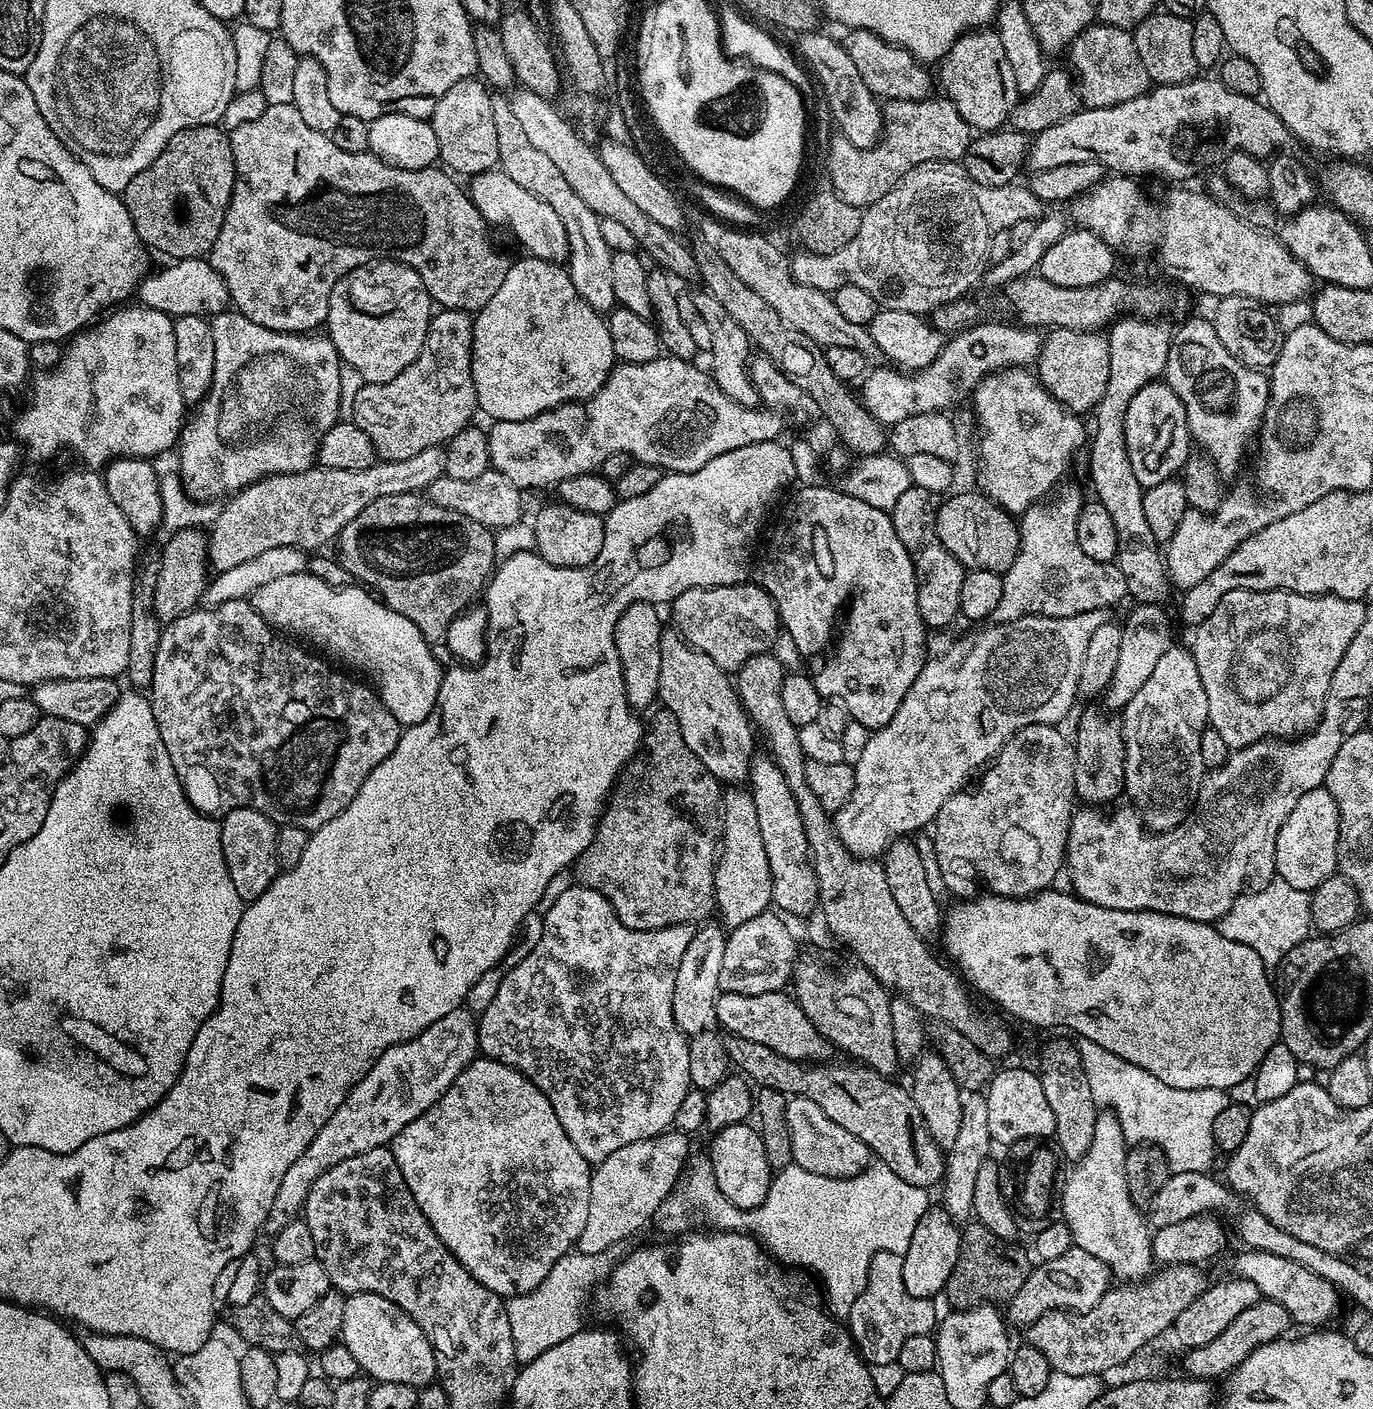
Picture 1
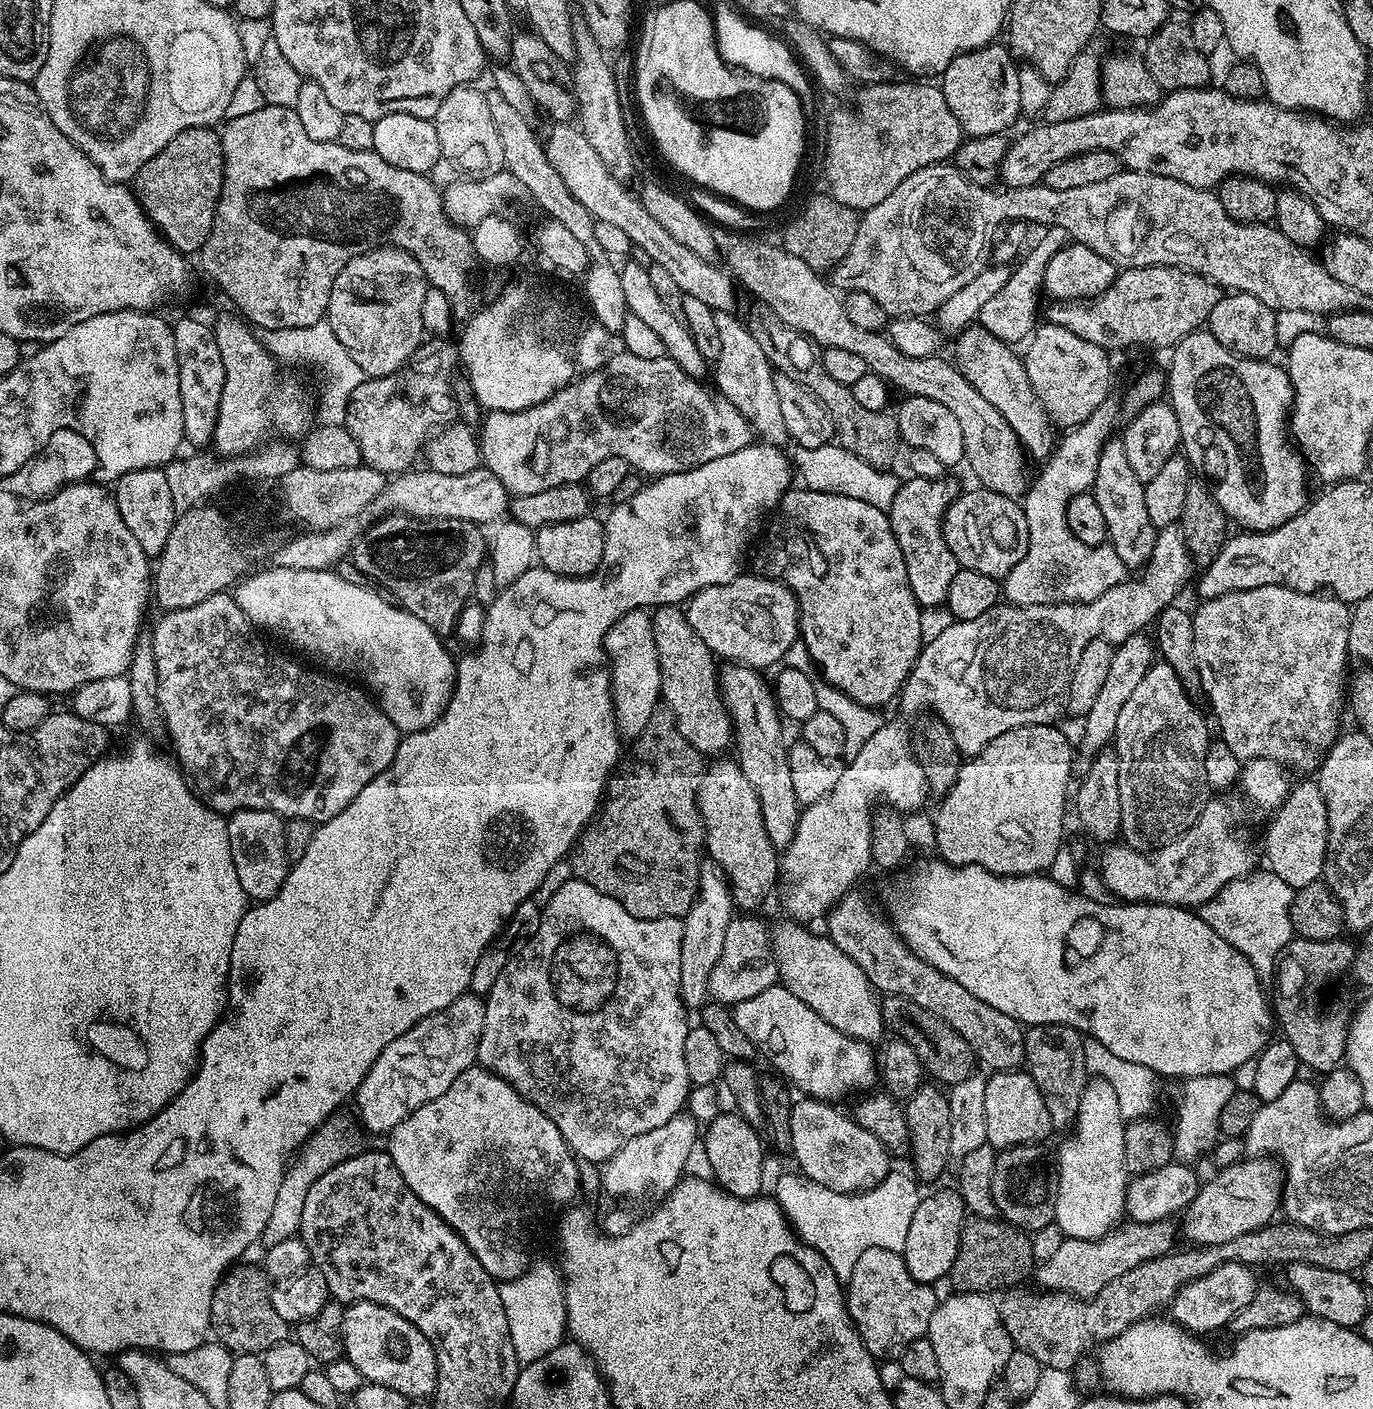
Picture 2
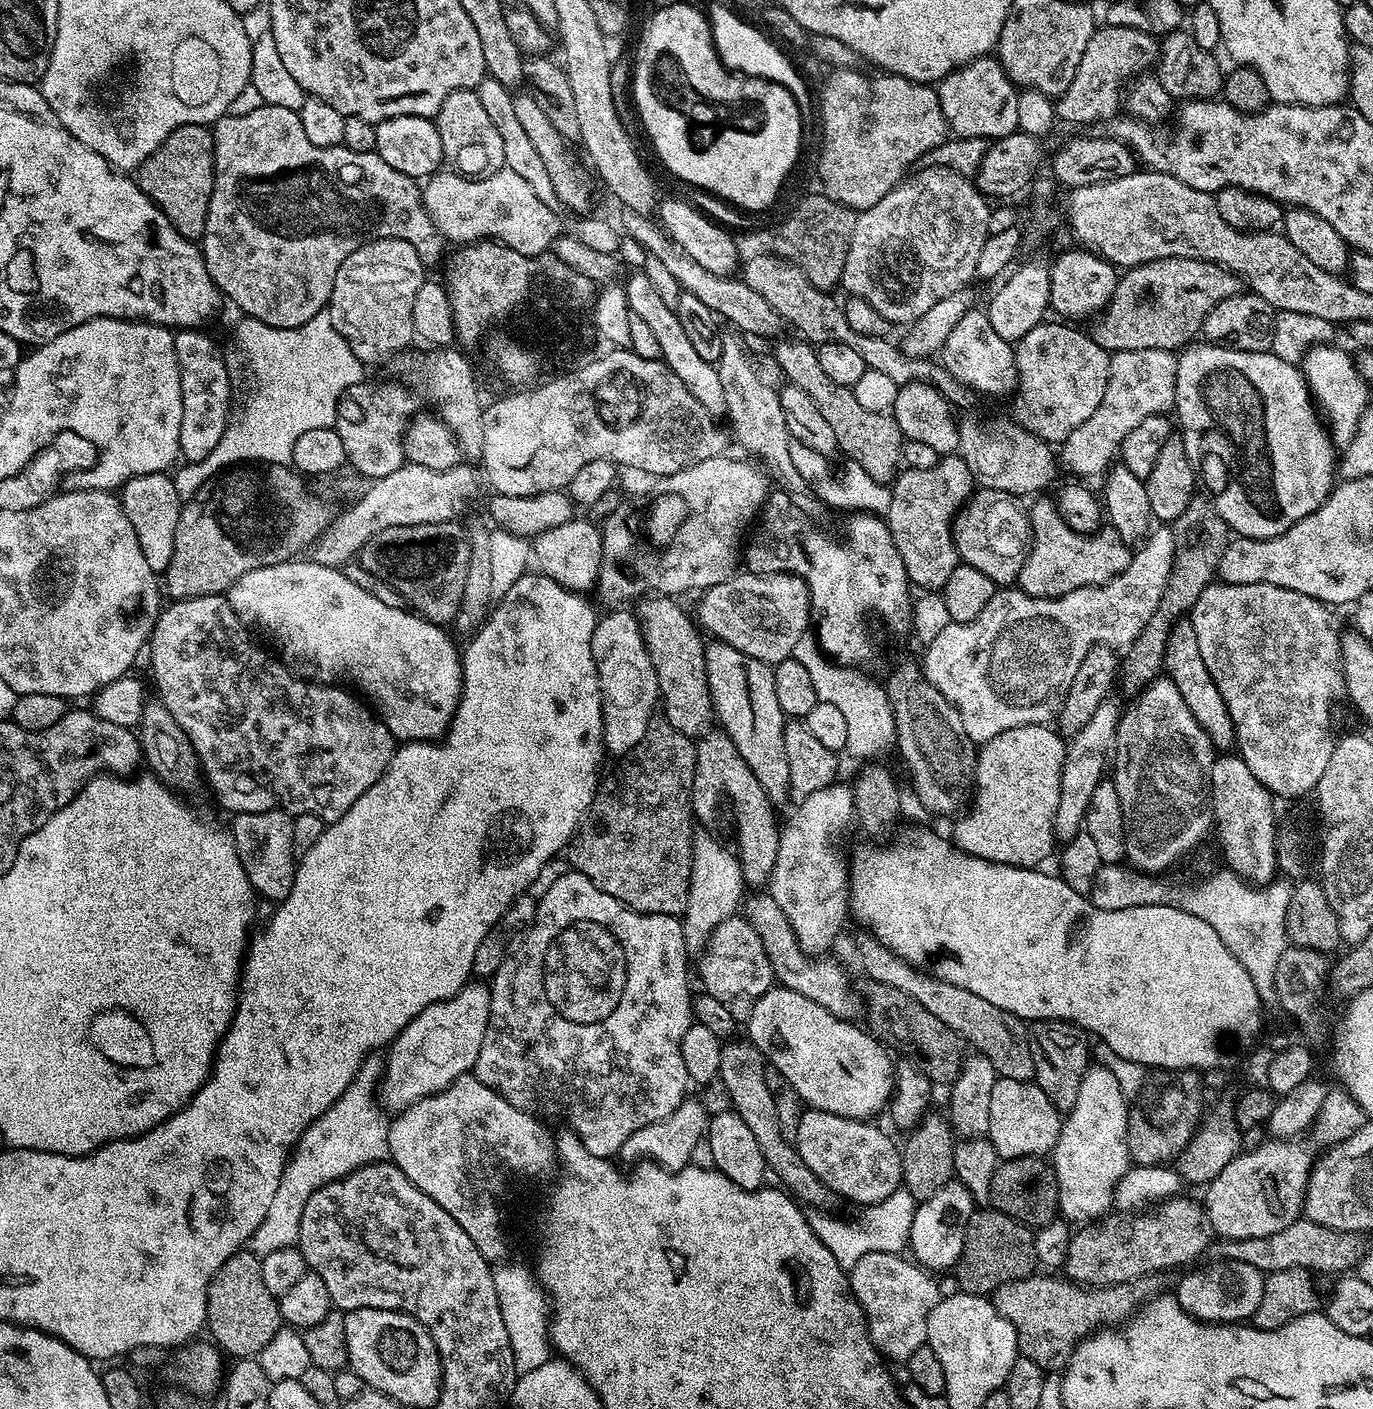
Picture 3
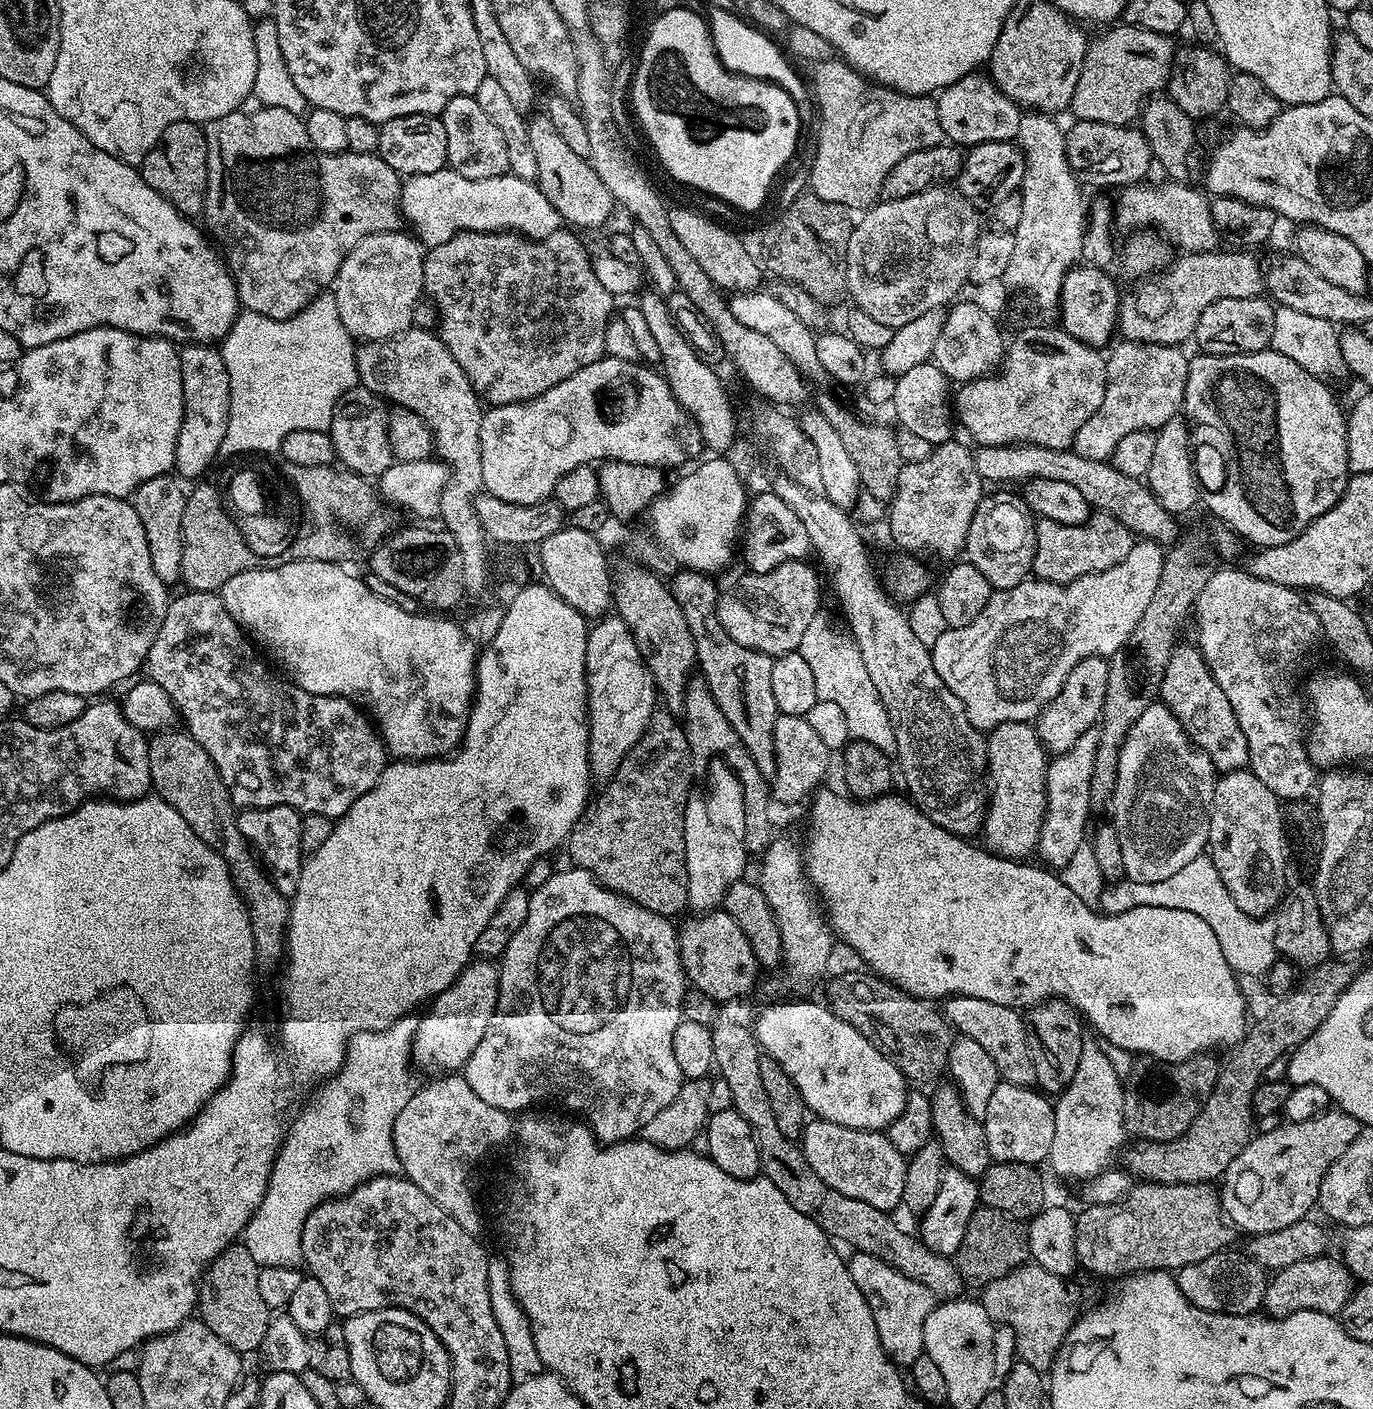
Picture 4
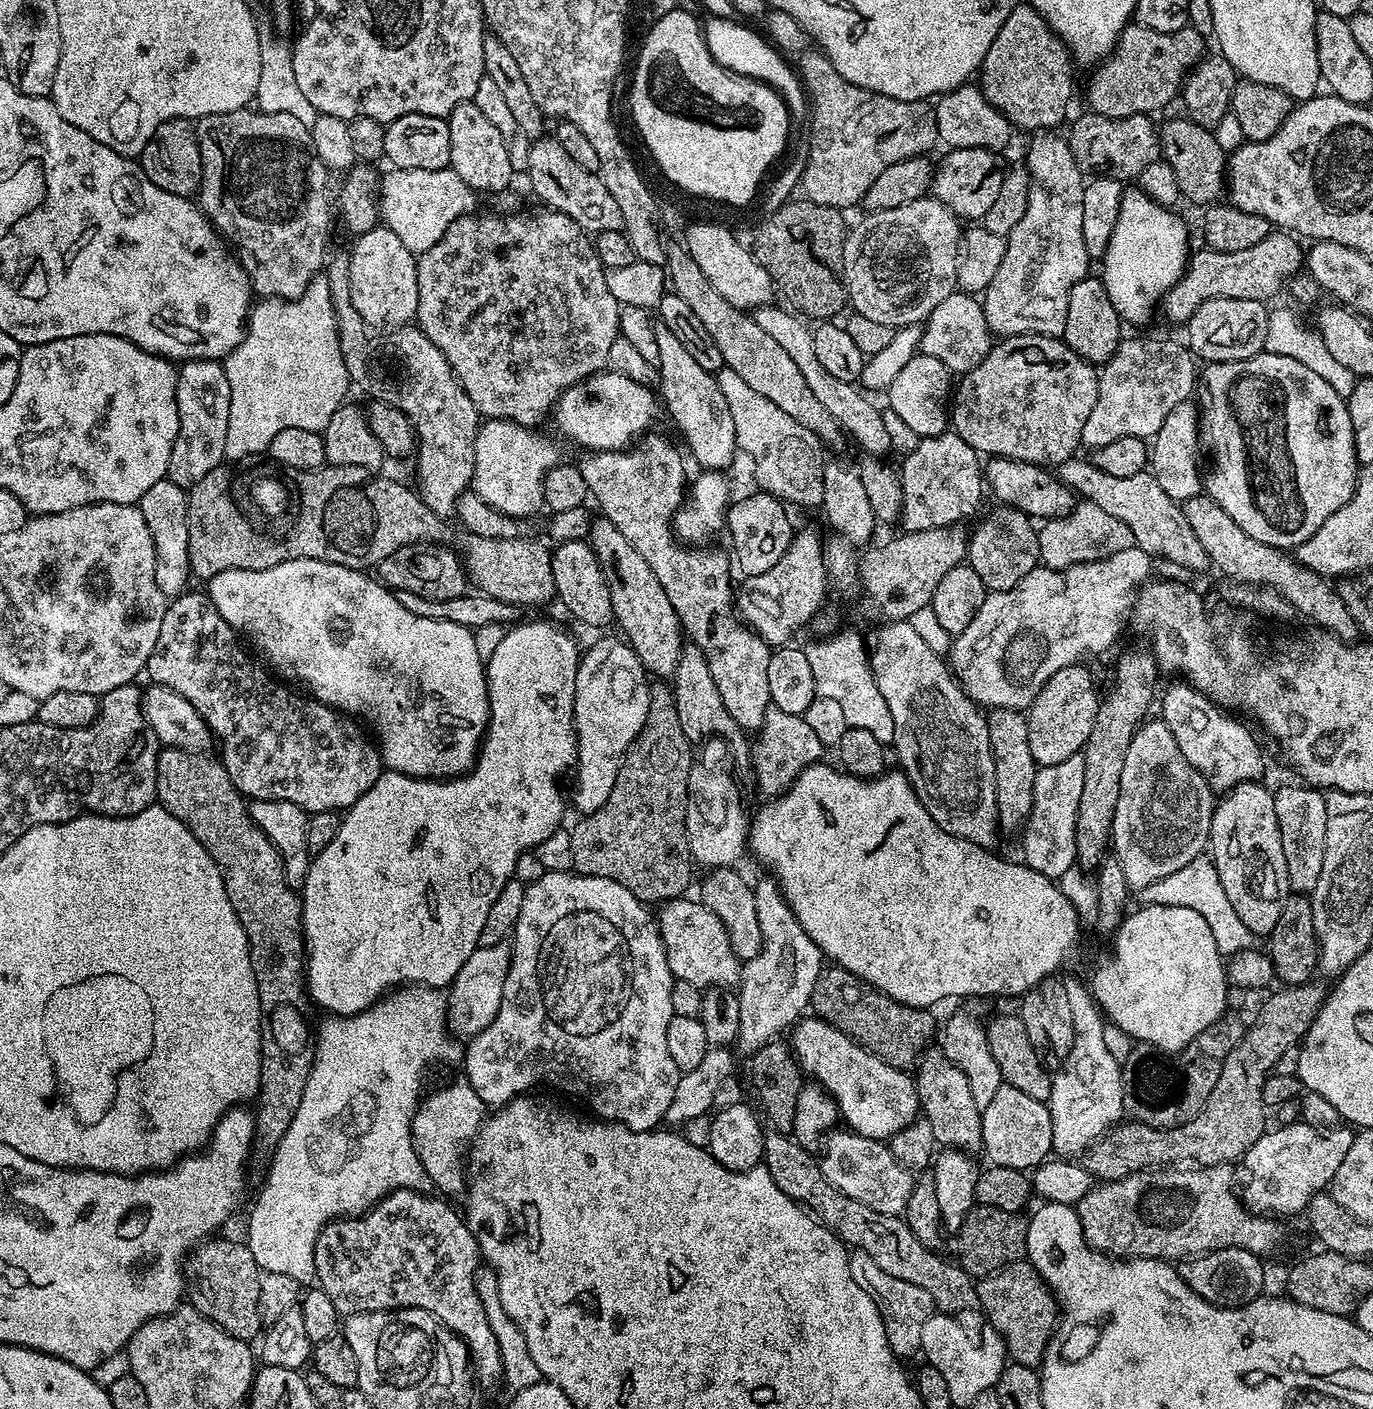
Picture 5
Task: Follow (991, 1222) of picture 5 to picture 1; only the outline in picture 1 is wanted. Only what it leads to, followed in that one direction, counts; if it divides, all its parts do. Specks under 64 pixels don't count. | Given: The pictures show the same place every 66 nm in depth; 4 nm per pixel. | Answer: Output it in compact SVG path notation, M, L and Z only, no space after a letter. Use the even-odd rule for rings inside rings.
M972 1222L963 1229L960 1238L958 1262L944 1287L943 1295L948 1296L953 1309L976 1308L980 1304L999 1305L1011 1300L1018 1290L1022 1290L1022 1282L1032 1272L1034 1264L1015 1243L998 1238L998 1234L990 1234L986 1226Z

